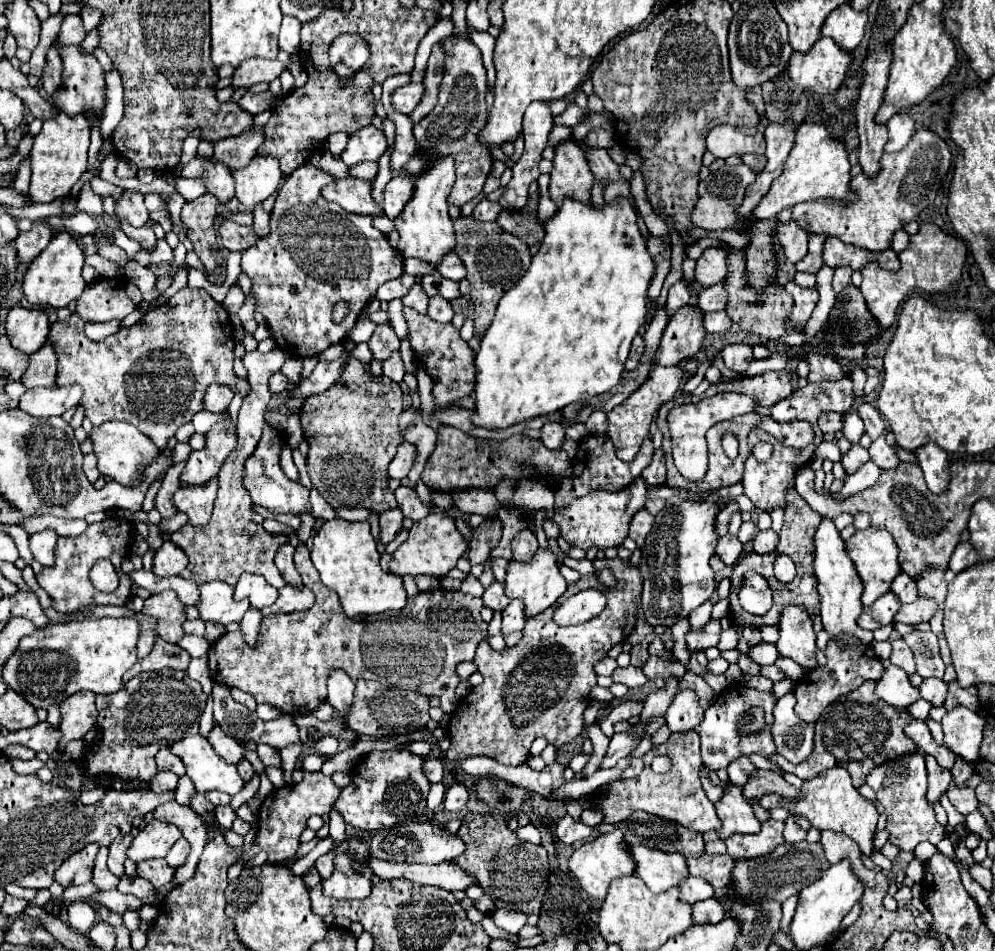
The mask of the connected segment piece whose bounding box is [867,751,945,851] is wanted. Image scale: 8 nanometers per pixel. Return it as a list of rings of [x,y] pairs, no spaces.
[[[907,753],[905,757],[895,757],[873,767],[867,785],[873,787],[877,801],[885,809],[887,831],[891,833],[889,843],[897,845],[901,851],[913,851],[921,841],[937,845],[945,837],[945,829],[935,819],[933,805],[927,801],[927,769],[923,753]]]

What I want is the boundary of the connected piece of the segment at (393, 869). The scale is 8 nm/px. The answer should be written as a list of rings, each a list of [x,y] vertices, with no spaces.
[[[367,857],[369,869],[381,879],[391,879],[391,877],[403,877],[421,885],[435,885],[447,891],[465,891],[469,885],[475,885],[473,877],[463,873],[461,867],[451,865],[451,863],[441,863],[441,865],[411,865],[411,863],[391,863],[391,861],[379,861],[373,857]]]

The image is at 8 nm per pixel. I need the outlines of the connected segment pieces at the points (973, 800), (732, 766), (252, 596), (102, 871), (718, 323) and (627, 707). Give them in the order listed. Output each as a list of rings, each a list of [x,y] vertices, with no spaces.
[[[949,787],[947,796],[957,811],[963,811],[963,815],[977,809],[978,800],[974,793],[970,793],[970,788]]]
[[[745,755],[745,757],[737,757],[735,761],[731,761],[729,765],[727,765],[727,773],[729,773],[729,779],[731,779],[731,783],[735,783],[735,785],[745,785],[745,781],[747,781],[747,777],[749,777],[749,773],[753,773],[753,765],[751,765],[751,761],[749,761],[749,757]]]
[[[243,573],[237,587],[235,587],[235,597],[237,599],[243,599],[247,597],[251,601],[253,607],[257,609],[263,609],[263,607],[269,607],[275,603],[277,599],[277,589],[271,587],[265,577],[261,575],[255,575],[255,573]]]
[[[101,847],[97,853],[97,861],[95,861],[95,869],[93,869],[93,883],[99,889],[115,889],[119,885],[119,877],[113,875],[107,867],[107,849]]]
[[[725,311],[705,313],[703,319],[705,319],[705,331],[707,333],[725,333],[733,323]]]
[[[635,699],[633,701],[623,701],[621,705],[617,705],[617,707],[611,709],[611,713],[599,723],[599,727],[609,737],[609,731],[613,729],[613,725],[617,721],[629,721],[631,717],[635,717],[639,713],[641,713],[641,701],[635,701]]]

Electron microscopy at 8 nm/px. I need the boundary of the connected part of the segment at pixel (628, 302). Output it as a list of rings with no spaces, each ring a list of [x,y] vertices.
[[[567,197],[567,199],[563,199],[563,205],[557,209],[557,213],[545,221],[545,237],[541,241],[539,253],[533,257],[533,261],[531,261],[527,273],[521,277],[521,281],[513,289],[509,289],[509,293],[505,293],[505,297],[501,297],[495,319],[491,323],[491,327],[487,329],[487,333],[481,341],[481,347],[477,351],[475,365],[477,365],[479,373],[477,373],[477,385],[475,385],[475,411],[477,411],[477,417],[473,419],[475,425],[487,427],[487,429],[505,429],[505,427],[521,423],[529,417],[561,411],[565,405],[571,405],[575,401],[585,401],[587,397],[593,397],[593,395],[601,395],[621,383],[625,361],[627,361],[627,355],[631,349],[631,341],[639,333],[639,329],[643,327],[645,317],[647,317],[647,289],[655,275],[655,261],[651,259],[651,255],[647,251],[647,241],[637,225],[637,219],[639,219],[637,211],[625,197],[617,197],[613,203],[605,201],[603,207],[595,207],[593,203],[581,203],[577,199]]]

